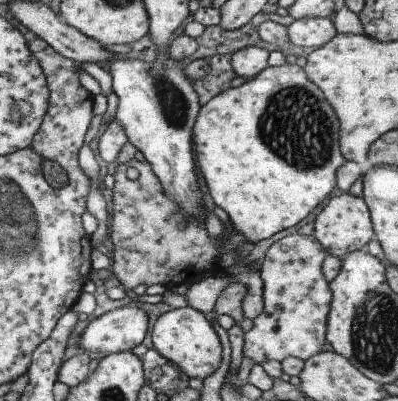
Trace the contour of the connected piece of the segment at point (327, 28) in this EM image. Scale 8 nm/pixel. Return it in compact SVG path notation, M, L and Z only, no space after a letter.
M306 17L290 22L286 28L288 41L296 46L324 46L337 33L330 19Z

